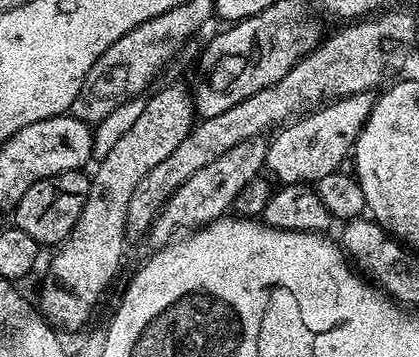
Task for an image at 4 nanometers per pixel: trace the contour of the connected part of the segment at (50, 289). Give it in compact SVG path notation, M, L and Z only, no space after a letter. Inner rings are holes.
M174 83L156 92L131 121L130 128L107 149L102 164L90 175L88 201L84 201L80 221L76 221L74 232L53 252L50 276L37 303L47 323L65 332L74 331L89 321L98 298L122 267L122 254L128 246L126 218L132 189L136 189L140 177L144 177L148 169L160 165L160 161L164 161L184 137L188 137L195 123L191 92Z

